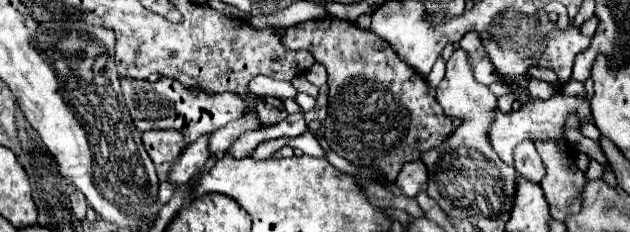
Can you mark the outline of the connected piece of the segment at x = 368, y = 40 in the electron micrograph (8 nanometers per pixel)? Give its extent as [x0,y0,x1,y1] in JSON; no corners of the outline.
[276,16,460,184]

